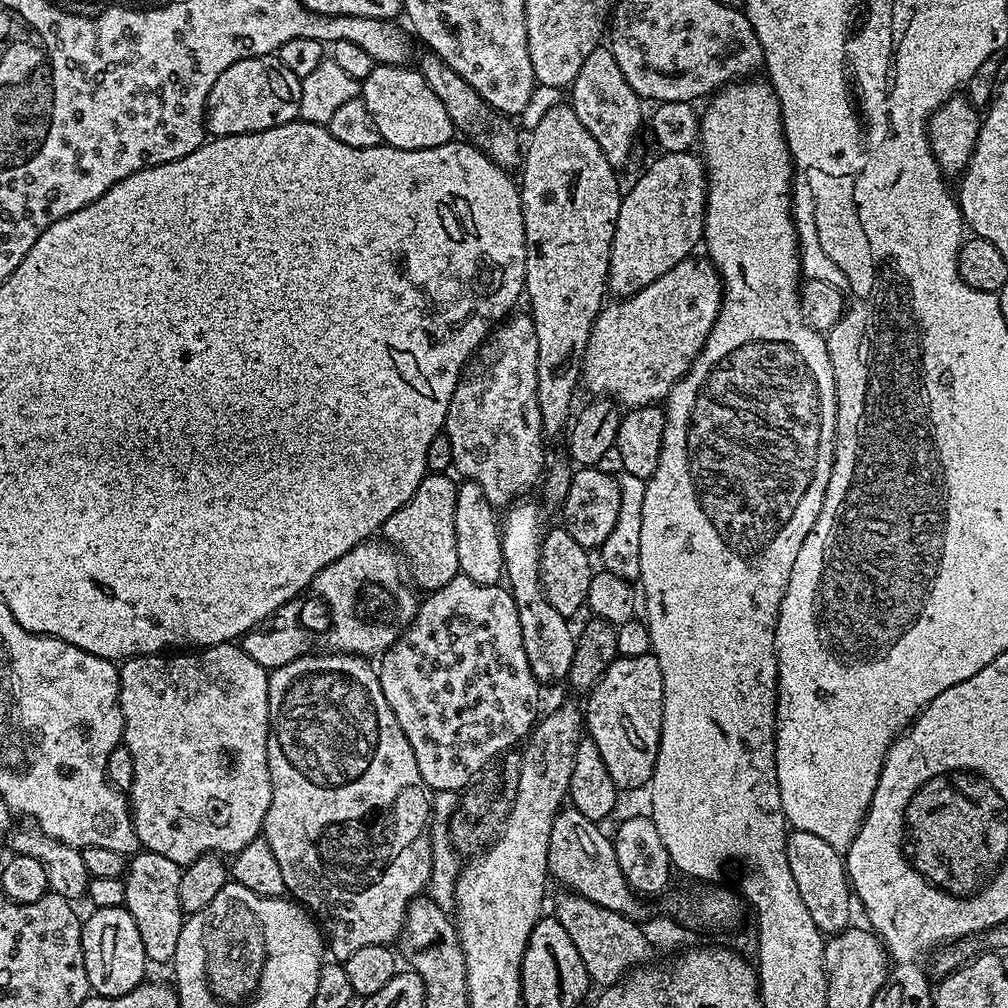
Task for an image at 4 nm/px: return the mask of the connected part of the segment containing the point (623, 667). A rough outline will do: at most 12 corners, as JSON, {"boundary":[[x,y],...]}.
{"boundary":[[619,655],[587,696],[586,732],[617,789],[656,769],[662,666]]}

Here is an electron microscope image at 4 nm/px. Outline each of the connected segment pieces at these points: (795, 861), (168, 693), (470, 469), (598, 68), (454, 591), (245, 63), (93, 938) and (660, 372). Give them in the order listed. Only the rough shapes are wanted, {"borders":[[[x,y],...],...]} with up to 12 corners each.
{"borders":[[[791,829],[786,858],[820,931],[849,927],[854,900],[841,851]],[[119,665],[132,825],[181,866],[272,801],[269,669]],[[497,325],[444,419],[452,468],[504,510],[546,467],[538,339]],[[611,47],[587,55],[570,103],[613,168],[632,156],[641,97]],[[461,575],[379,657],[433,793],[536,727],[507,587]],[[275,54],[234,62],[208,95],[213,137],[302,112],[302,80]],[[127,908],[83,921],[89,989],[121,996],[145,983]],[[712,261],[605,303],[582,384],[659,405],[718,318]]]}

